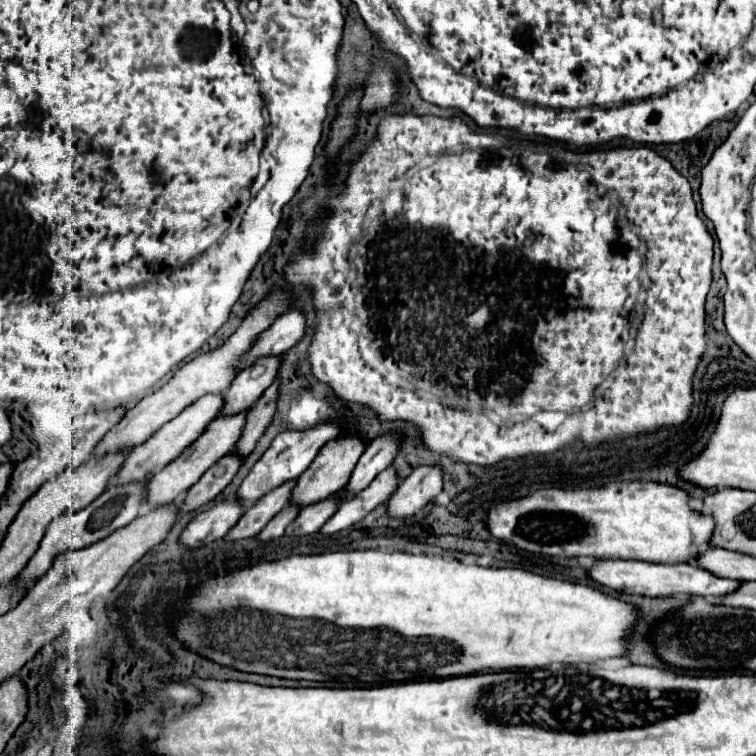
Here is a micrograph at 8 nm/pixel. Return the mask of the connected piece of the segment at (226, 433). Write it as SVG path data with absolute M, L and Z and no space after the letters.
M242 410L238 414L220 416L220 418L212 420L210 426L200 434L200 438L196 442L192 442L176 460L172 460L162 472L158 472L150 480L150 486L146 488L146 500L152 504L166 504L166 502L174 502L178 496L182 498L186 494L186 490L190 486L194 486L202 478L202 474L214 462L218 462L218 458L222 458L222 454L228 454L230 450L234 450L234 444L238 442L238 438L242 436L242 430L246 426L246 414L248 414L248 410Z

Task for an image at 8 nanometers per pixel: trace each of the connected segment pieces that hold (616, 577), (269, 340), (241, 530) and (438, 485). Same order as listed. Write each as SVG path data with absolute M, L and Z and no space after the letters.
M594 560L586 568L586 574L592 582L602 588L622 592L622 594L640 594L640 596L668 596L668 594L688 594L688 596L708 596L722 598L736 590L740 582L718 578L694 564L650 564L638 560Z
M290 310L288 314L280 316L260 338L256 340L254 348L246 354L242 368L254 362L254 358L268 356L268 354L282 354L298 344L306 334L306 316L300 310Z
M290 480L290 482L284 482L282 486L270 490L268 494L264 494L258 502L254 502L246 510L246 514L240 518L240 522L234 526L234 530L230 530L230 536L226 536L226 538L240 540L240 538L256 536L290 502L294 486L296 486L296 480Z
M418 466L408 478L402 480L400 490L388 502L390 516L412 516L424 504L434 500L442 490L442 466Z

